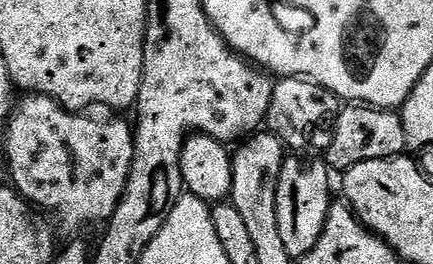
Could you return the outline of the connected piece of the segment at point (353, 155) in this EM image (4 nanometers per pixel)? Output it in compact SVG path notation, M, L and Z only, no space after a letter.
M344 105L337 116L333 140L326 143L326 150L325 161L335 172L346 172L357 164L365 164L365 160L398 158L407 150L403 115L395 110L378 110L375 106Z

